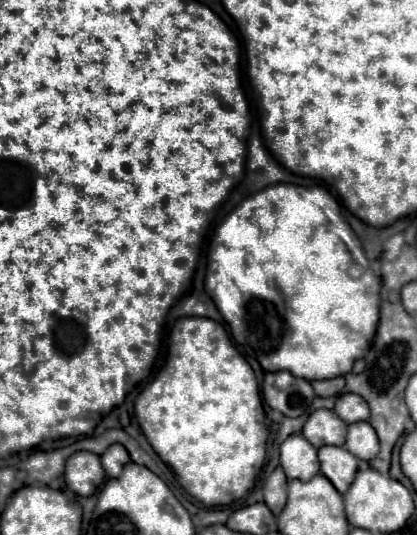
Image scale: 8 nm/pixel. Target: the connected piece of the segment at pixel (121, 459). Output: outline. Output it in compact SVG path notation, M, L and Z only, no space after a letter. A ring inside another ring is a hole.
M114 443L100 455L100 461L102 461L102 467L106 471L106 477L114 479L122 473L124 465L130 461L130 455L120 443Z

